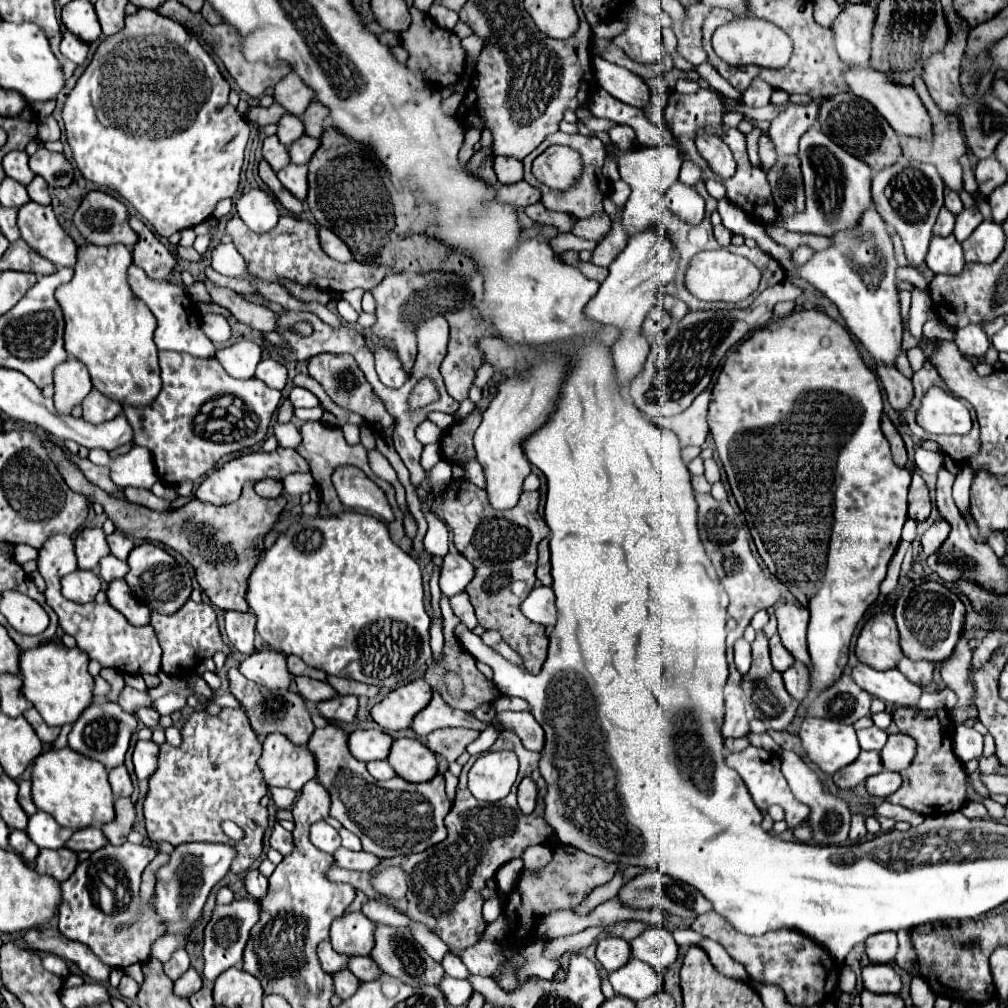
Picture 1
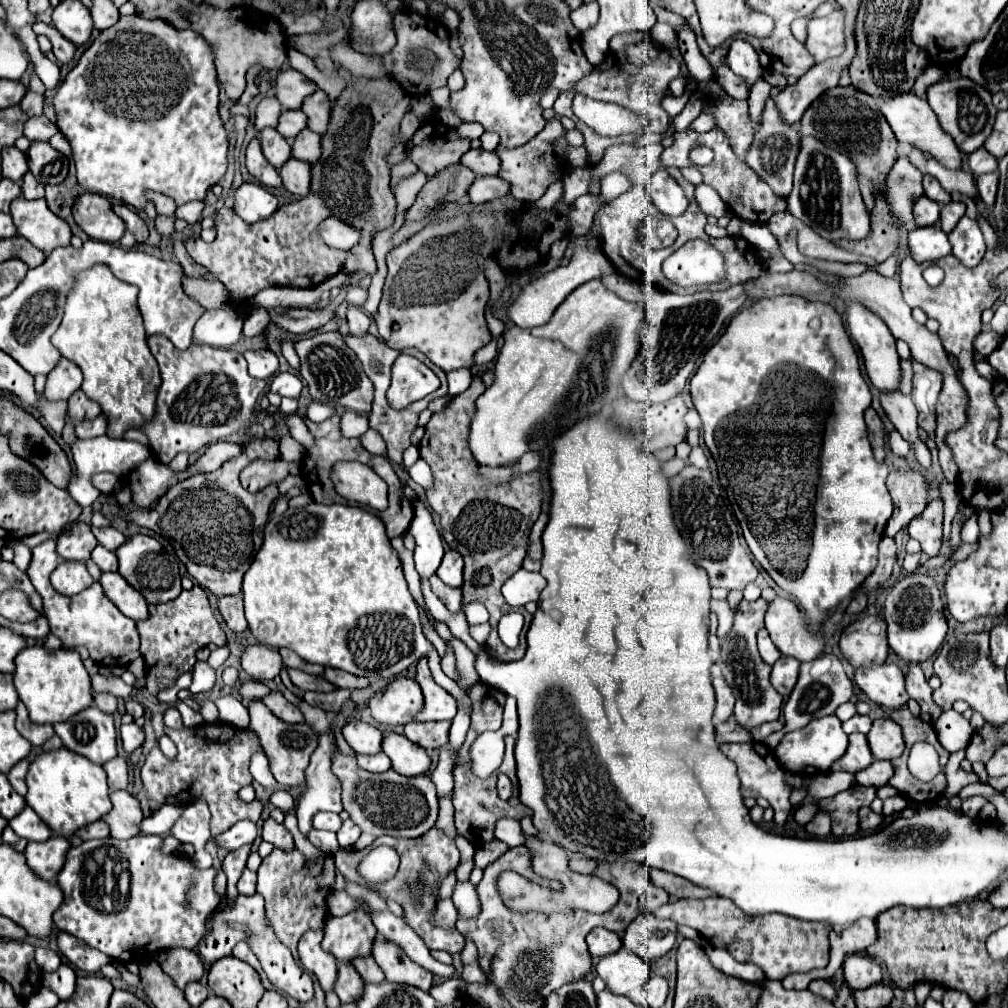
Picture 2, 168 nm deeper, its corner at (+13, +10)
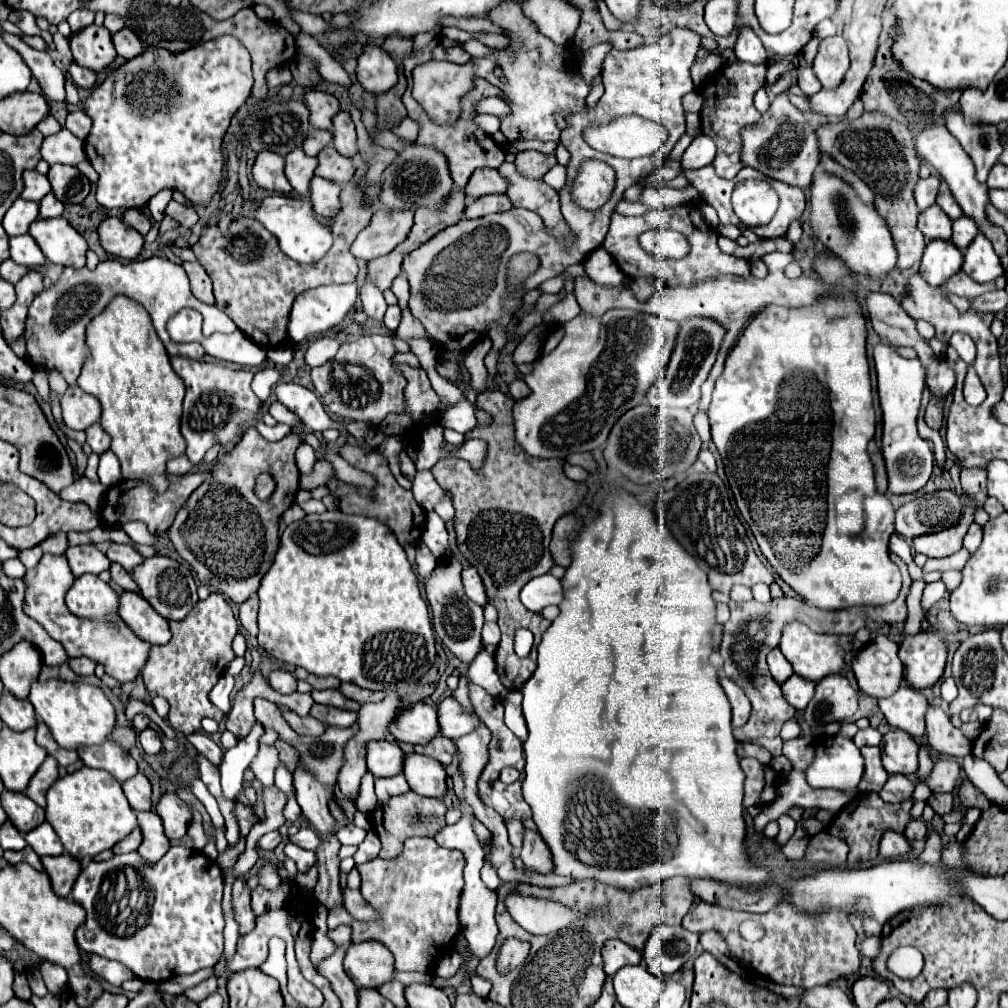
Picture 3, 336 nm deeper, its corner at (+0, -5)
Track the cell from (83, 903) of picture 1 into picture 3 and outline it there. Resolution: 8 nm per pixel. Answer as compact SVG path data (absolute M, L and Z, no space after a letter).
M175 845L157 863L145 863L137 853L115 855L109 861L89 861L87 867L81 871L77 883L73 885L73 893L71 895L87 911L85 923L77 929L77 943L79 943L79 947L83 951L87 951L87 953L95 953L95 955L101 955L101 957L107 957L107 959L115 959L115 961L127 965L143 981L161 983L161 981L173 979L177 975L189 975L189 973L195 973L195 971L199 971L203 967L213 967L219 961L219 957L223 955L223 927L225 927L223 909L221 909L221 899L223 899L223 871L217 865L217 861L211 861L207 855L203 855L203 853L195 851L195 849L189 849L189 847L183 847L183 845Z

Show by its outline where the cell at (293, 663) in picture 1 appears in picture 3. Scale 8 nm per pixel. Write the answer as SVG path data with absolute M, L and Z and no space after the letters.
M297 669L295 675L303 681L307 681L313 689L339 689L339 685L341 685L341 681L335 677L317 677L317 675L311 675L303 669Z

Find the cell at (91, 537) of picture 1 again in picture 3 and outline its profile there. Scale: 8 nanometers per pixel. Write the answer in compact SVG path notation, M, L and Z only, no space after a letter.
M77 545L69 547L65 551L65 557L69 561L69 567L75 577L81 577L85 573L101 573L109 569L111 561L95 547L95 545Z

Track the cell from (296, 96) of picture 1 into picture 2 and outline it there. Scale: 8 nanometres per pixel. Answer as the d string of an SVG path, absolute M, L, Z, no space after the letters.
M294 68L280 72L274 82L274 96L278 98L282 108L288 110L298 110L302 106L302 100L310 96L314 90L316 84Z

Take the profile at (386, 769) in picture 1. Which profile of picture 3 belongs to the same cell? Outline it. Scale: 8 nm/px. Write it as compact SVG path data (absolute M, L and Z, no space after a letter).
M395 775L395 777L387 777L387 779L375 779L375 791L377 797L381 801L387 801L395 795L403 795L409 791L409 783L405 779L405 775Z

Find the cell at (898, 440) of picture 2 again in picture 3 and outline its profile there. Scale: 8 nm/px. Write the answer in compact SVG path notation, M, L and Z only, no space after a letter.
M879 343L873 353L875 369L877 369L877 391L879 403L883 411L883 435L881 435L881 451L885 457L889 495L905 495L915 493L925 487L933 469L933 451L929 443L917 431L917 417L921 407L921 395L925 389L925 367L915 359L905 359L895 353L893 347Z

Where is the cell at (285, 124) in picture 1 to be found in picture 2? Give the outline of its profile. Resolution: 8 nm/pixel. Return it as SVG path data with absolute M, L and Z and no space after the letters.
M284 110L278 120L278 134L292 140L300 130L306 128L306 116L300 110Z

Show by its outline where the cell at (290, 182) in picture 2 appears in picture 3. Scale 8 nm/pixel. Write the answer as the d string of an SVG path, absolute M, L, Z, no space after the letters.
M313 177L309 199L315 207L315 213L321 219L333 219L339 213L339 209L341 209L339 193L341 193L339 185L335 185L335 183L331 183L329 179L323 179L323 177Z

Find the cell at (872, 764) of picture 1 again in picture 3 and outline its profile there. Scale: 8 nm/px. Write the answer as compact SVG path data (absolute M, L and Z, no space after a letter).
M863 747L861 755L865 759L865 775L859 783L859 791L861 793L879 791L889 777L885 767L881 765L881 749L879 747Z

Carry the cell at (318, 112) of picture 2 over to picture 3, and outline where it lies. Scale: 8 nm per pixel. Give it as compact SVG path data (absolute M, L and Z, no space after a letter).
M339 111L333 119L333 145L341 155L355 157L357 155L357 135L355 135L355 125L351 121L351 115L347 111Z

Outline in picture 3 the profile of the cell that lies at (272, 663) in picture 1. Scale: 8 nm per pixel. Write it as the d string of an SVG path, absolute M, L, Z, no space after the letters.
M283 669L271 671L269 683L271 683L271 687L275 691L279 691L283 695L289 695L289 693L295 693L297 691L297 679L295 679L295 675L291 675L289 671L283 671Z

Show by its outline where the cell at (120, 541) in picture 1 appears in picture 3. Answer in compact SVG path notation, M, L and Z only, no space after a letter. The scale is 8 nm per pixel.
M111 543L109 551L107 551L109 561L119 563L121 567L125 567L127 573L131 573L139 563L143 563L143 557L129 545L119 545L119 543Z

